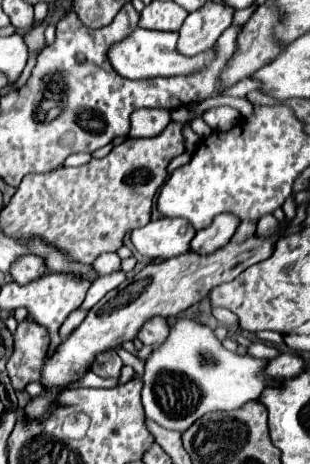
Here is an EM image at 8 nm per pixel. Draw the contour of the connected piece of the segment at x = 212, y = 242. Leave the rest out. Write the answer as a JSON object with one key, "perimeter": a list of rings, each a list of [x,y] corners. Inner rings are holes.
{"perimeter":[[[230,213],[228,215],[218,215],[210,227],[196,231],[194,239],[190,241],[190,251],[200,253],[200,255],[214,253],[218,247],[224,247],[228,243],[228,239],[236,231],[238,223],[240,221]]]}

